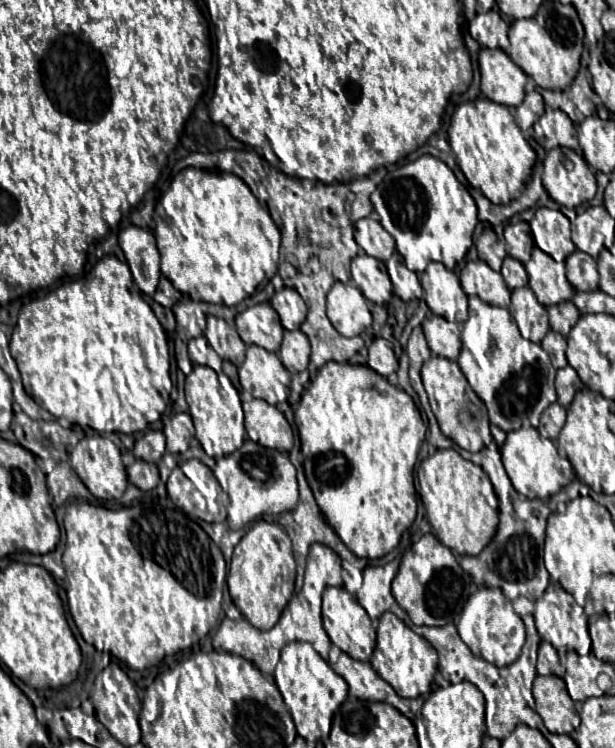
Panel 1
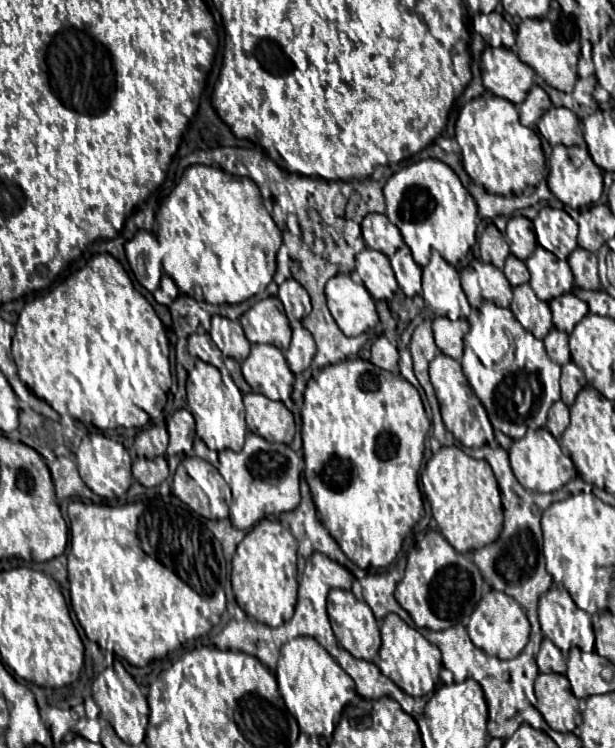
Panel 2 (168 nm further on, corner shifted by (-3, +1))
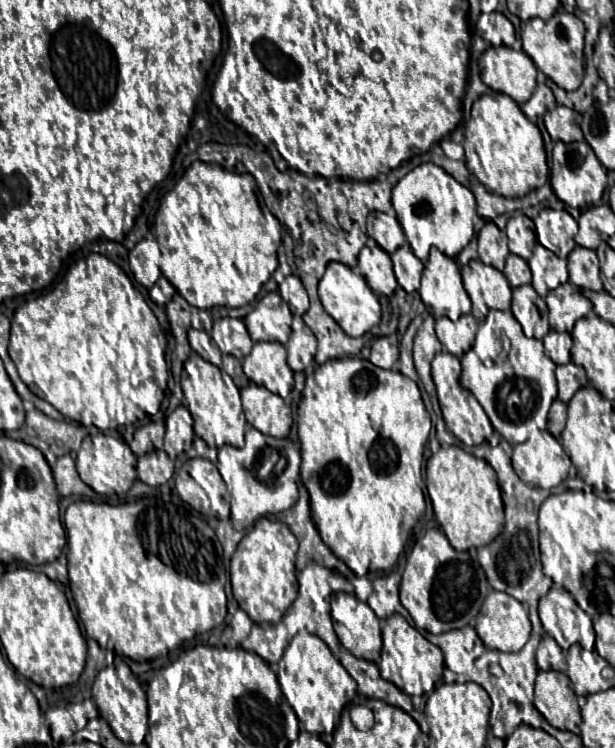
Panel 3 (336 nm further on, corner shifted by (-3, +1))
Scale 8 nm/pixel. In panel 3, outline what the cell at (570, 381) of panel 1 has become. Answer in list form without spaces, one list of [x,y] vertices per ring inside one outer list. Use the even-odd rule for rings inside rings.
[[[566,363],[566,365],[558,365],[556,367],[556,381],[558,381],[558,399],[568,403],[572,399],[572,395],[588,385],[586,373],[582,367],[574,365],[574,363]]]

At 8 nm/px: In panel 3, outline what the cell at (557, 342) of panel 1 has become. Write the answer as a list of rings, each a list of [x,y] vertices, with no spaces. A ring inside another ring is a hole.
[[[550,331],[550,333],[542,339],[542,343],[544,343],[546,355],[548,355],[556,365],[570,363],[570,349],[572,349],[572,337],[570,337],[570,333]]]

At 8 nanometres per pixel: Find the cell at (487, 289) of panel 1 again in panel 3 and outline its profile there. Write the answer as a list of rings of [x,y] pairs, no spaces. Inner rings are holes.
[[[476,259],[461,268],[461,276],[466,292],[474,301],[472,311],[476,317],[486,317],[490,309],[510,309],[512,287],[502,271]]]

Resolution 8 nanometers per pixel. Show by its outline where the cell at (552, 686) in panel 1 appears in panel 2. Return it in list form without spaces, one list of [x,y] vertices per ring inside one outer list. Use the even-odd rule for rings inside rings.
[[[540,673],[534,691],[538,699],[536,709],[554,731],[572,732],[581,723],[580,701],[574,697],[564,675]]]

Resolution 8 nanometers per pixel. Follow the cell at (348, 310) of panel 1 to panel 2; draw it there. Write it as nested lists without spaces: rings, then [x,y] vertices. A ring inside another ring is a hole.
[[[336,275],[326,283],[328,309],[340,331],[348,337],[366,333],[378,323],[374,299],[362,283],[354,283],[350,275]]]

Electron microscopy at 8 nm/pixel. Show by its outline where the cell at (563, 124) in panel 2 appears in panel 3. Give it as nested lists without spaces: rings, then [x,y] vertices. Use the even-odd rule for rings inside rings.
[[[558,105],[550,113],[546,113],[544,123],[546,123],[546,129],[548,129],[552,141],[564,141],[564,143],[584,141],[582,129],[576,121],[576,113],[564,105]]]

